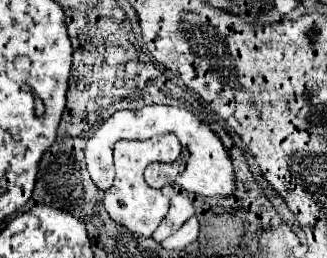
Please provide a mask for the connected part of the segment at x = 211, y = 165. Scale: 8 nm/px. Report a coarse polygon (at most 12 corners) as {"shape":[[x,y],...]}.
{"shape":[[179,107],[113,113],[99,139],[113,163],[117,139],[175,133],[185,165],[177,183],[205,197],[235,193],[229,153],[209,125]]}

